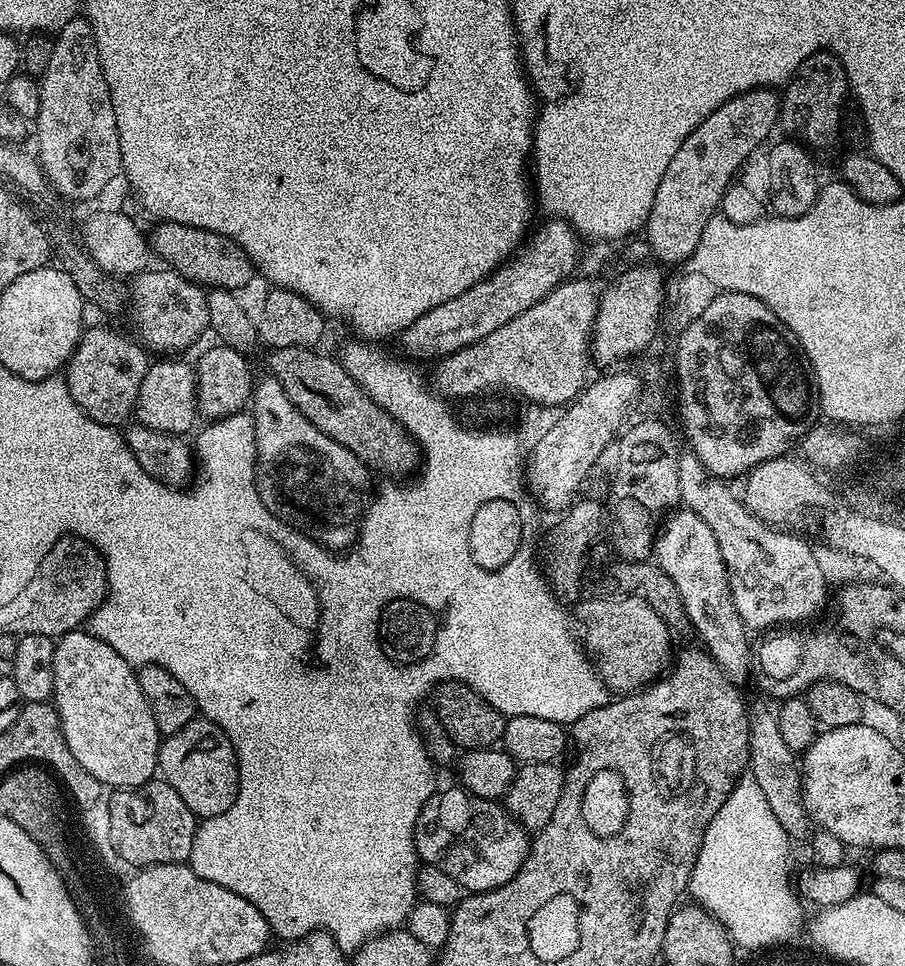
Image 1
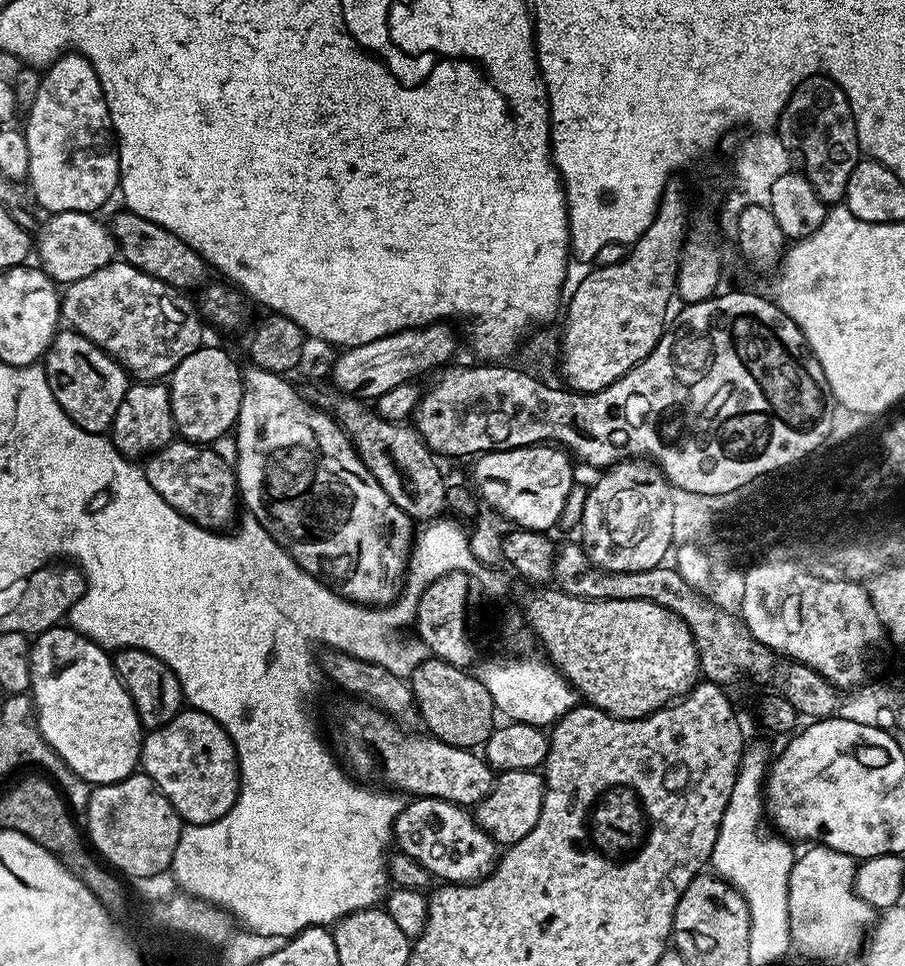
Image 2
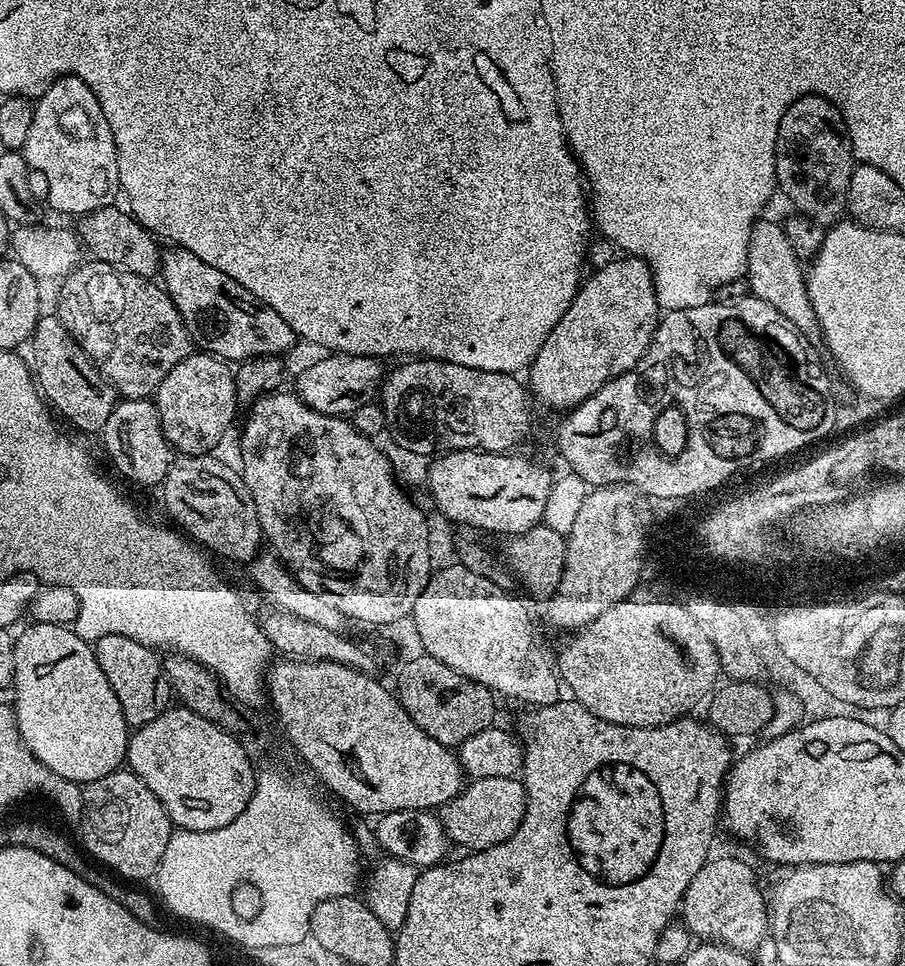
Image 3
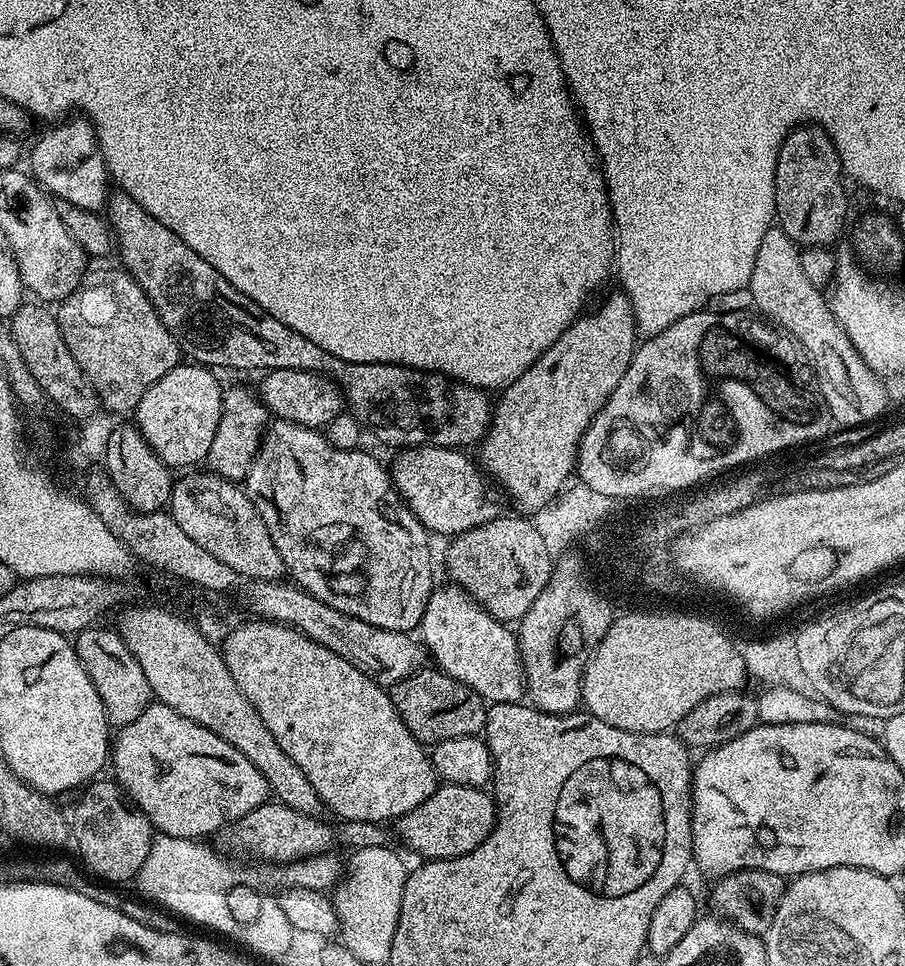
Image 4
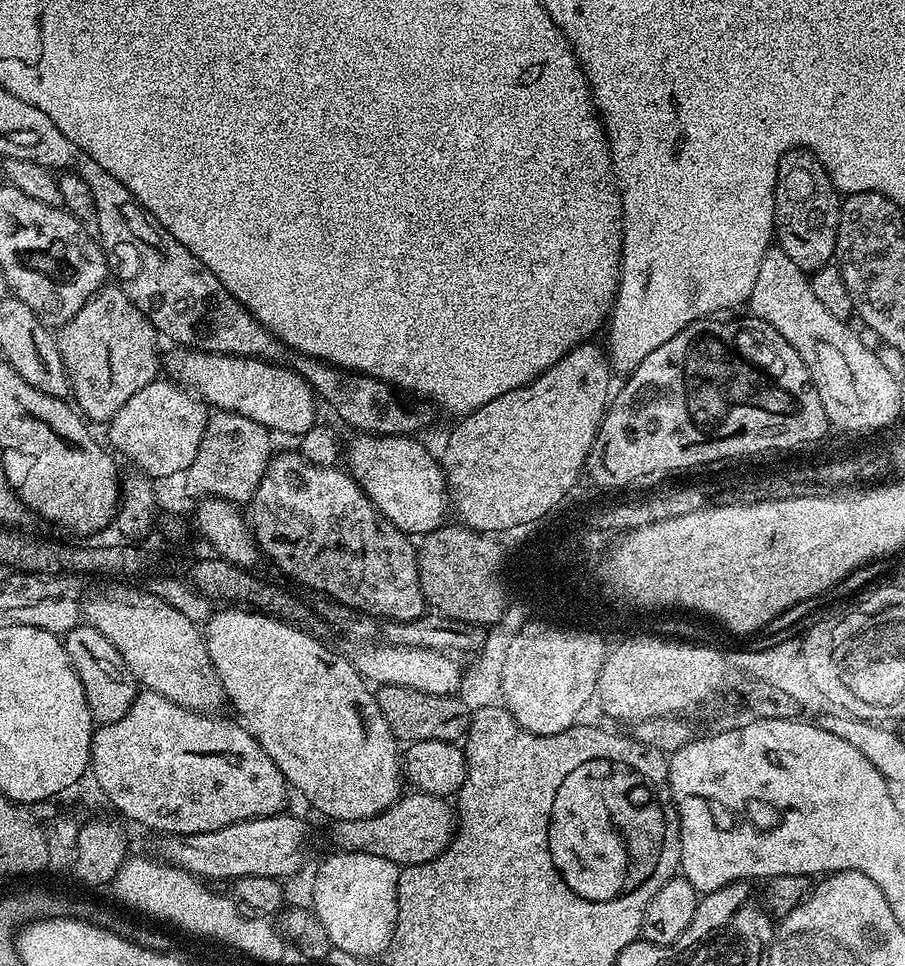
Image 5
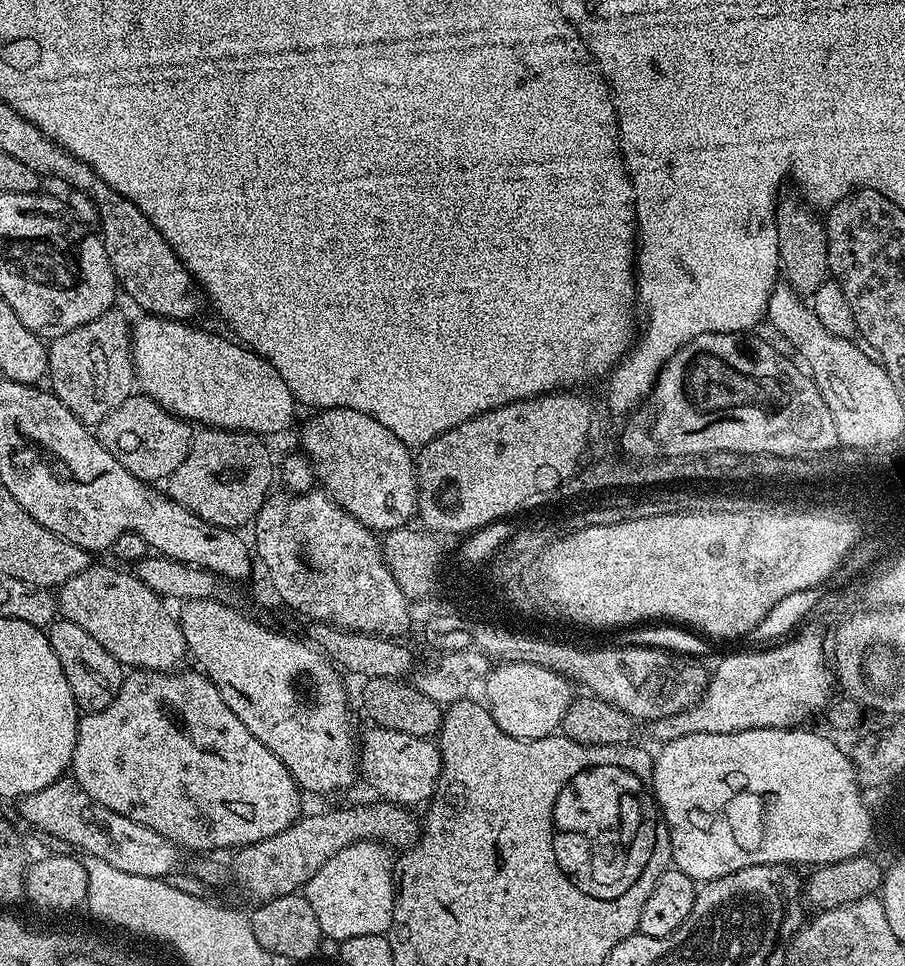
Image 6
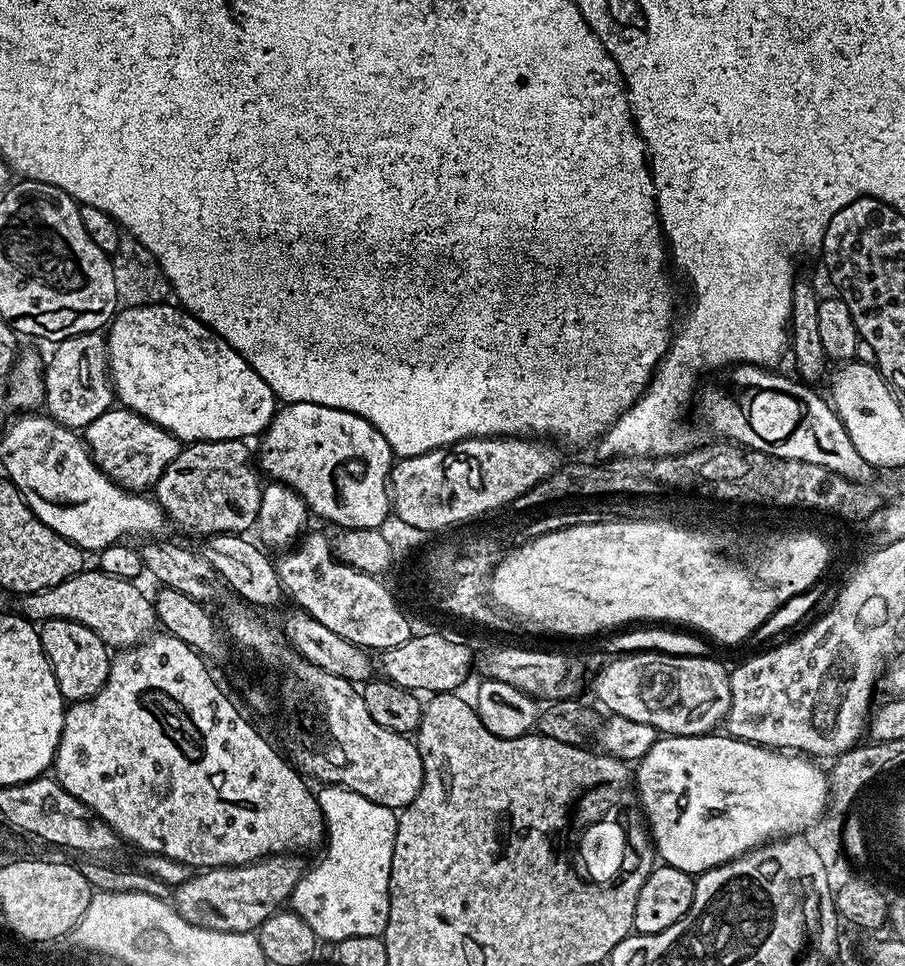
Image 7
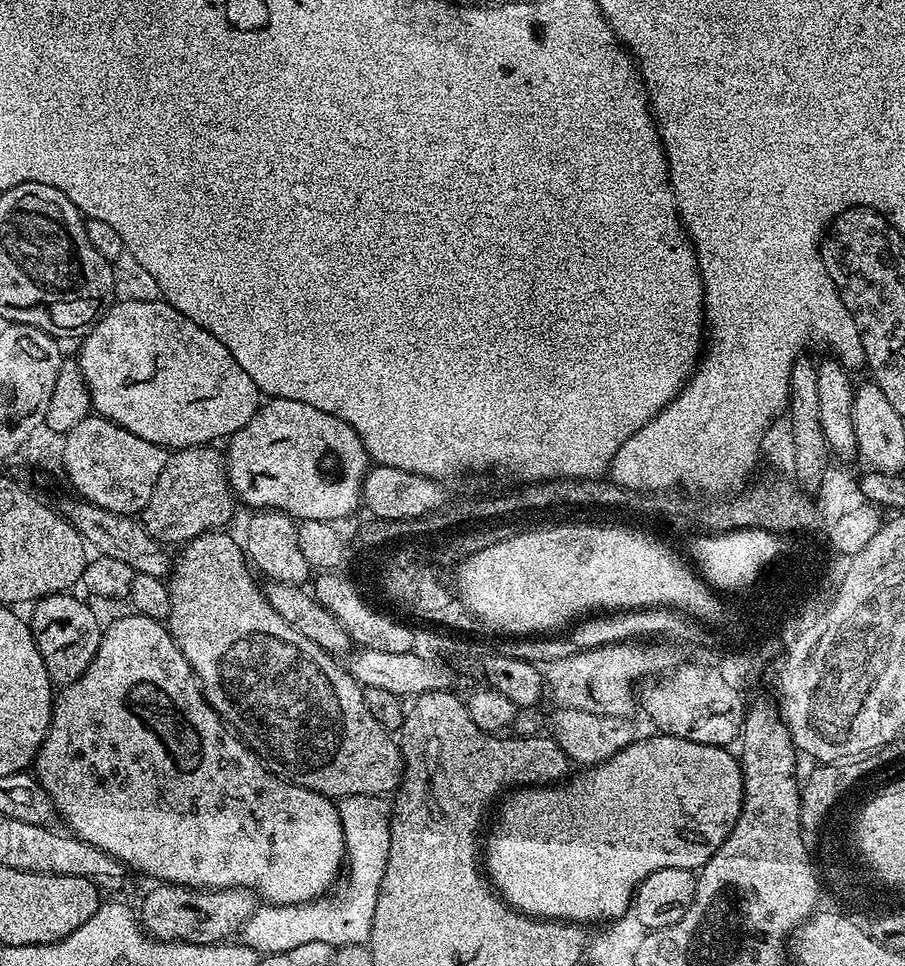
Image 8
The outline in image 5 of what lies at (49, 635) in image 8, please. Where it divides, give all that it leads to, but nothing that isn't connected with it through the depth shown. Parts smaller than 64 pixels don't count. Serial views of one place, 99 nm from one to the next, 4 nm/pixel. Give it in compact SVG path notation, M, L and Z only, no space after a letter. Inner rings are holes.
M81 622L63 633L62 639L66 654L70 658L70 666L74 666L78 682L82 682L82 690L86 694L93 721L97 725L113 724L118 722L118 718L126 718L133 702L136 701L138 681L130 674L126 662L122 662L122 654L118 654L114 645L87 622Z

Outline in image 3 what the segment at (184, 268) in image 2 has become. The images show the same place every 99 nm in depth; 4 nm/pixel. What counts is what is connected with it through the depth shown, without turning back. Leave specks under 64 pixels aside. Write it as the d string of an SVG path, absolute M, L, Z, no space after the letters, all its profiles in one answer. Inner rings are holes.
M120 206L99 208L88 213L87 216L79 217L74 232L79 237L81 245L93 253L95 259L103 264L115 264L124 272L133 272L139 276L155 277L160 271L160 257L162 248L159 248L157 237L144 229L136 221L131 212Z

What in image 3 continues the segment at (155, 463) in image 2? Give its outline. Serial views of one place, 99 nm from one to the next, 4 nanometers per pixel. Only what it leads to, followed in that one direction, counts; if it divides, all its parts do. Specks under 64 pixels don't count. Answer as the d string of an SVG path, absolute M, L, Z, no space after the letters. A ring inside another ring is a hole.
M177 455L162 485L164 508L172 515L171 523L213 557L251 562L262 552L258 510L243 475L218 457Z

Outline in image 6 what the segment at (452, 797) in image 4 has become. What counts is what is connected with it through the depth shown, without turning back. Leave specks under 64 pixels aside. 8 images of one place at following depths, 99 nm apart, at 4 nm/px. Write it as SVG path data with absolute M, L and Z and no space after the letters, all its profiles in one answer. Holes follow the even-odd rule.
M375 802L356 804L353 808L332 808L329 812L301 815L296 823L257 844L248 844L235 853L234 880L244 887L253 902L263 902L280 895L290 895L305 884L346 846L363 840L383 842L392 850L407 850L420 839L421 821L415 811L399 804Z

